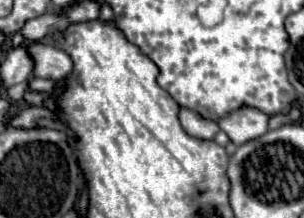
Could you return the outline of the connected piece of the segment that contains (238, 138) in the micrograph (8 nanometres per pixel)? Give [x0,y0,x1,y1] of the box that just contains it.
[217,107,269,147]

